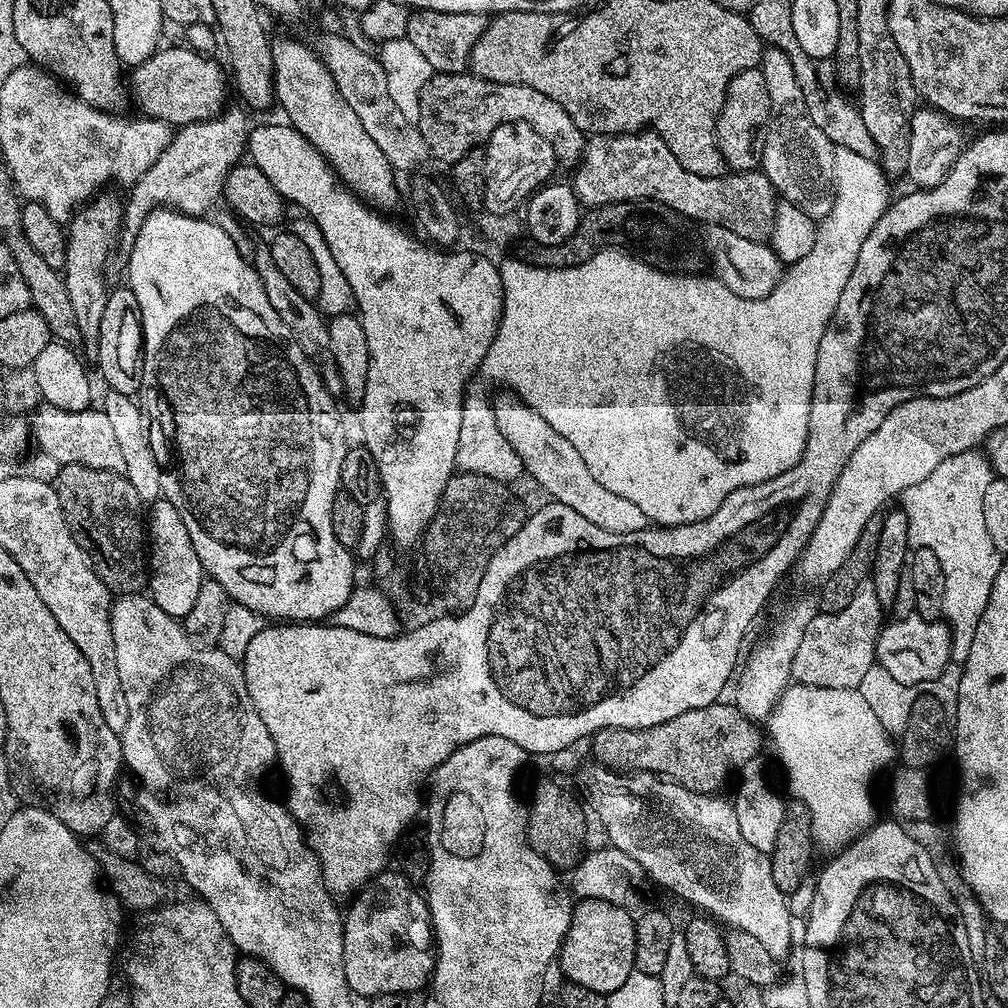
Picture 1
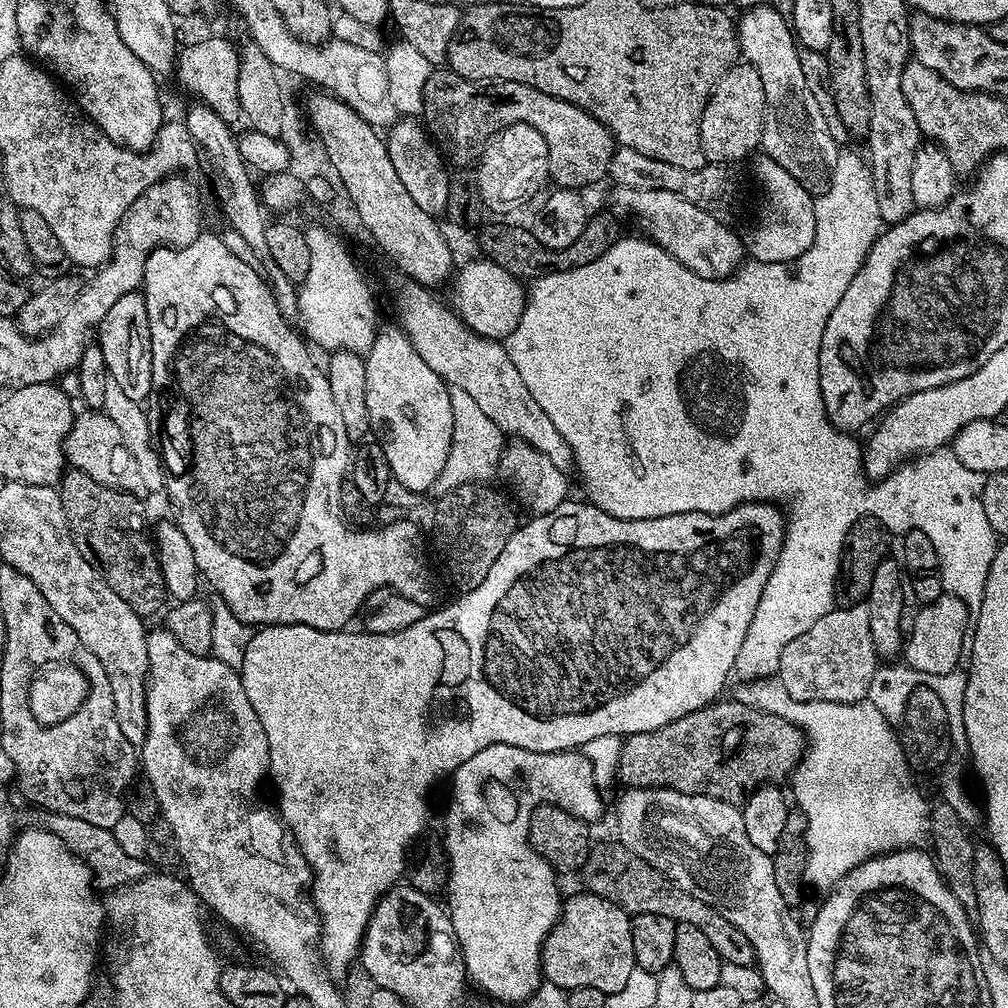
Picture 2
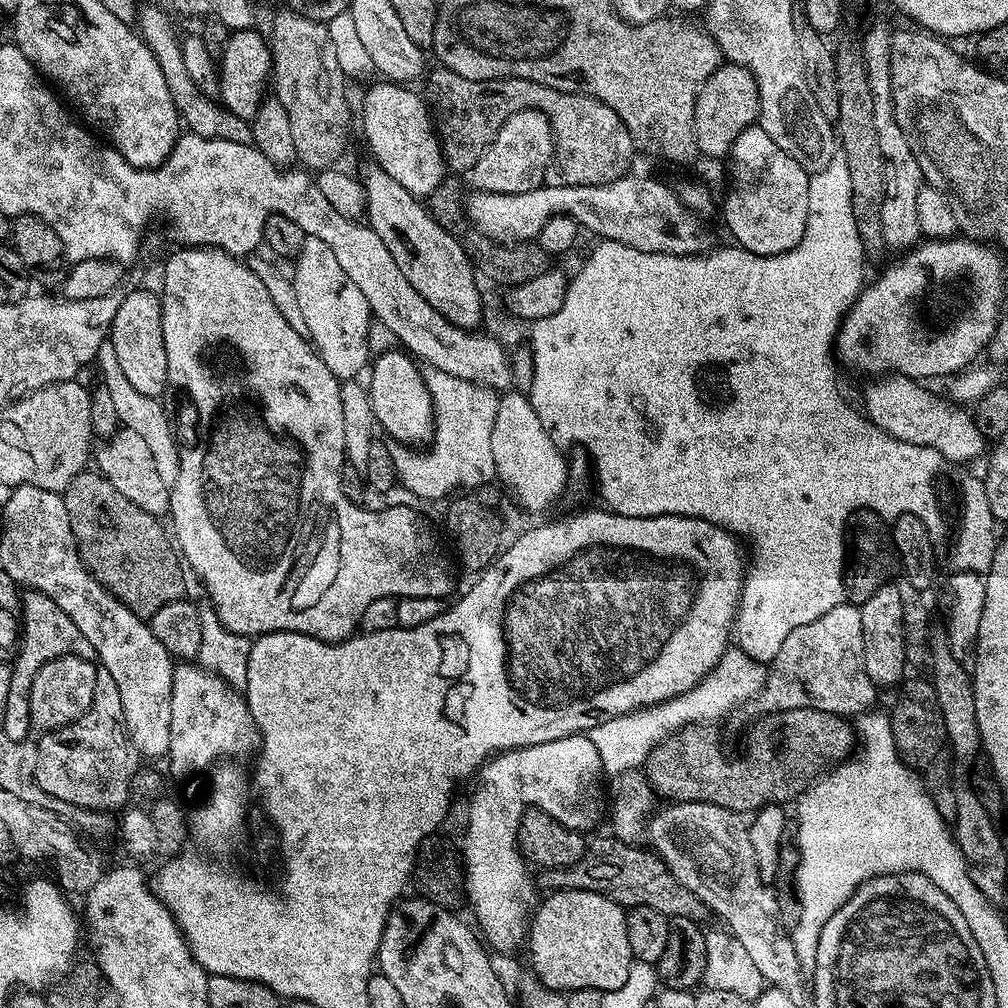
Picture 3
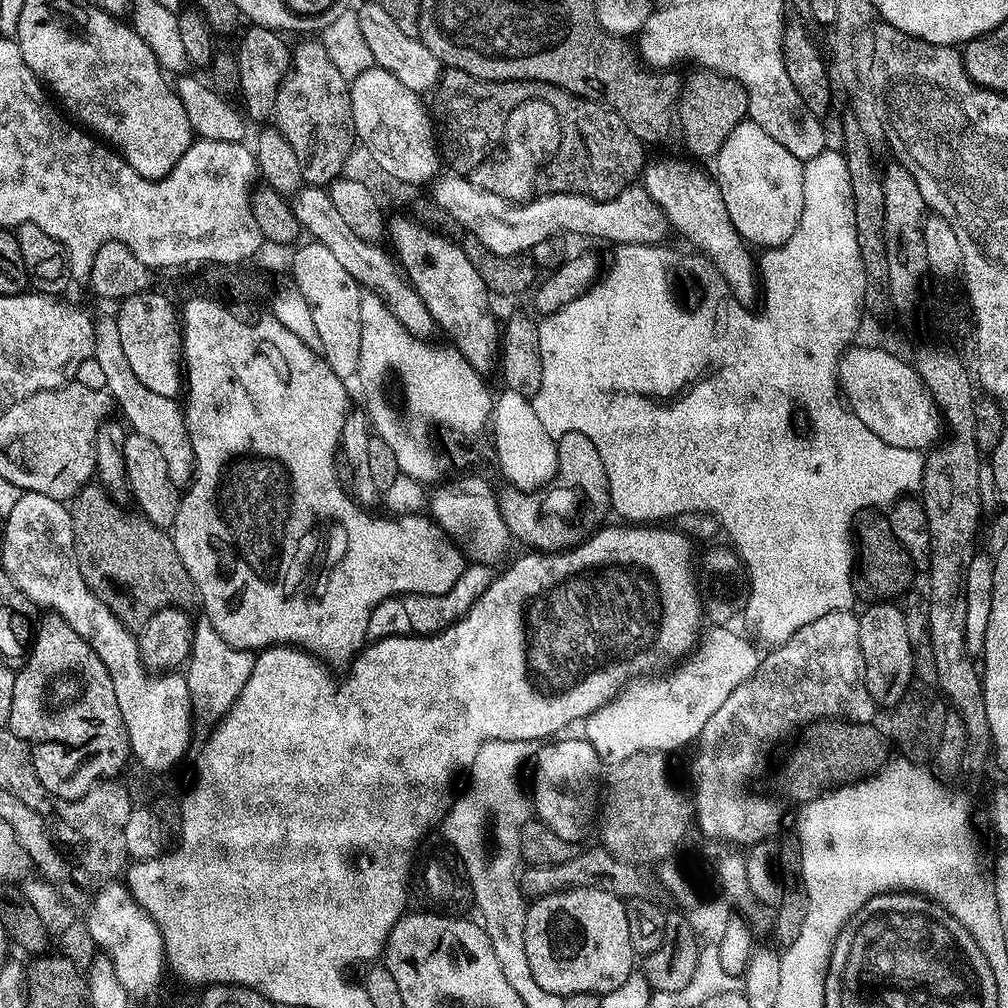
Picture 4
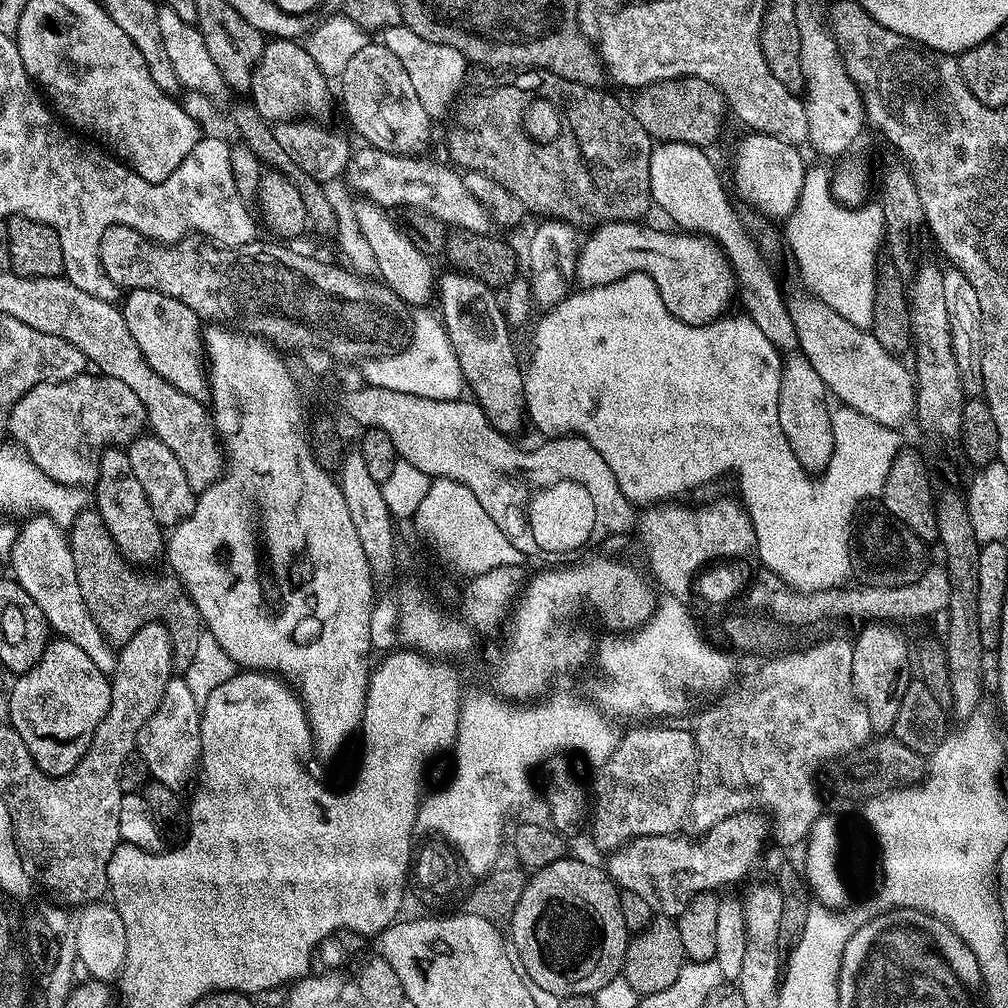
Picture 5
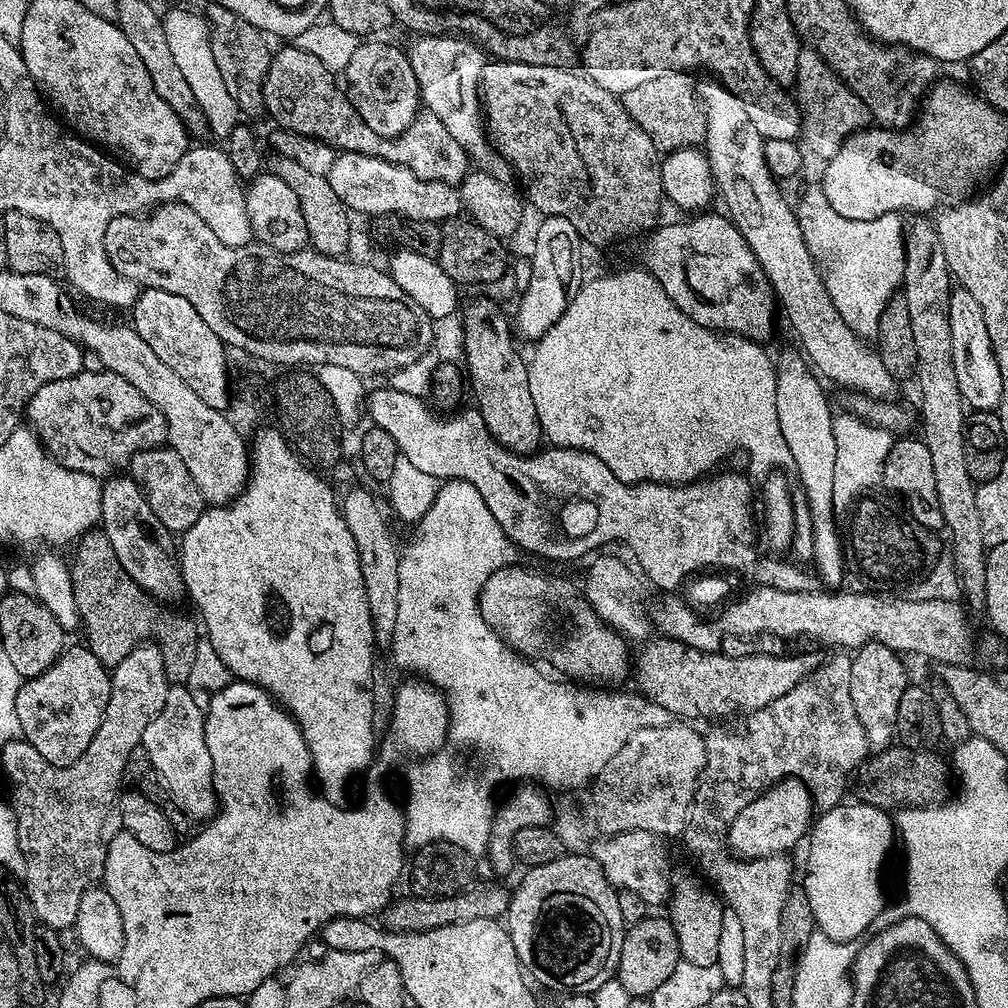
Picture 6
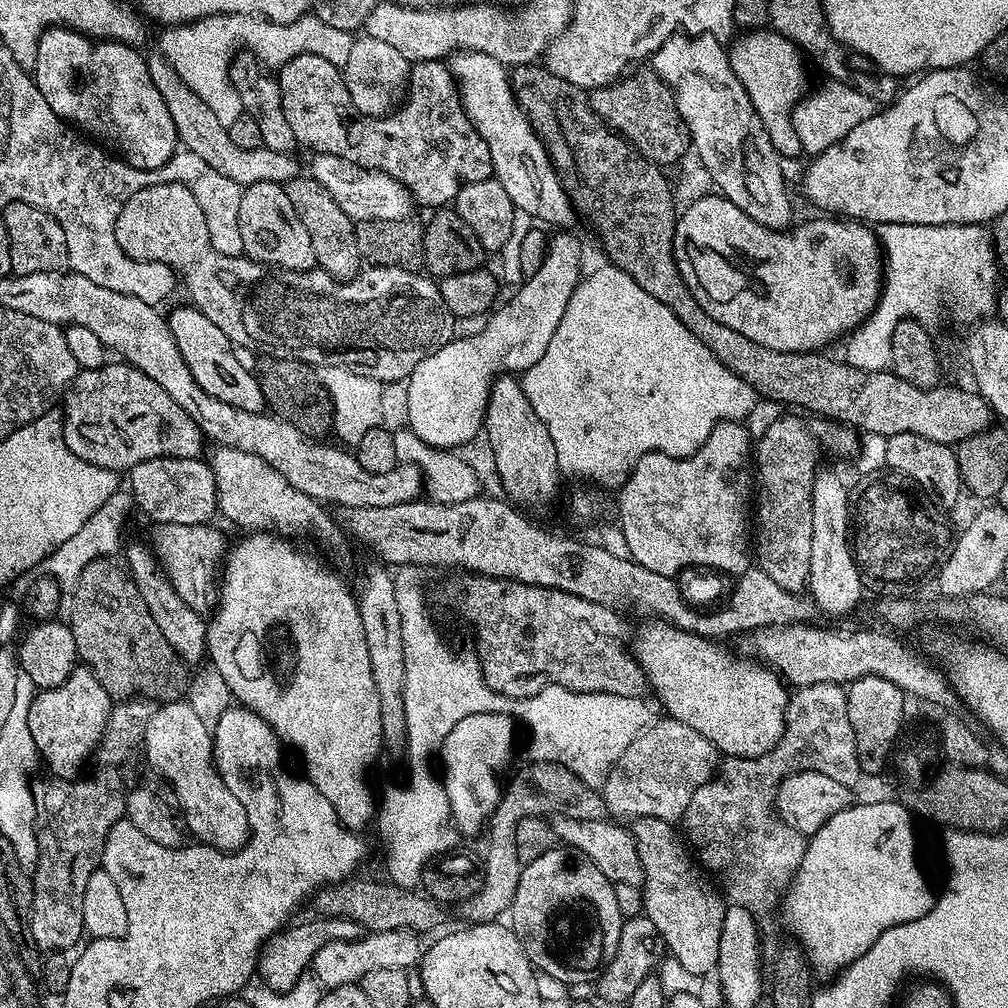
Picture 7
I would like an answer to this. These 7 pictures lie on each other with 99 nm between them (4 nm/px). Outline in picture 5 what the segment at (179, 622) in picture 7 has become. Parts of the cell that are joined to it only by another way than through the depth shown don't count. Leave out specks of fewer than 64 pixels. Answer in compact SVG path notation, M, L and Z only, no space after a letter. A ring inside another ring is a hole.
M113 446L105 448L100 454L100 461L96 467L96 483L94 485L96 491L96 501L94 507L96 511L102 514L102 518L106 522L106 528L110 530L116 544L120 547L120 552L133 562L139 565L147 565L147 560L152 560L156 555L163 553L166 548L166 532L160 527L160 523L154 518L154 510L150 510L150 502L146 498L146 490L142 490L142 486L138 482L138 478L134 475L134 469L130 466L130 458L127 451L123 447Z

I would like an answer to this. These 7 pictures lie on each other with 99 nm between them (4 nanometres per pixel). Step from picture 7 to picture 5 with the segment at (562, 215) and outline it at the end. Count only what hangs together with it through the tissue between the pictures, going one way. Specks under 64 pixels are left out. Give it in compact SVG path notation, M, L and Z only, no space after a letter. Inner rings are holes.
M403 23L383 29L382 43L386 46L386 50L390 50L390 54L394 54L394 58L398 58L398 62L402 62L402 70L410 74L410 82L418 93L418 102L422 102L426 114L439 118L444 111L447 113L450 102L455 101L462 88L456 79L463 74L464 68L466 69L464 56L458 54L458 50L454 50L452 46L442 46L426 42L426 38L418 38L418 34L405 28Z

